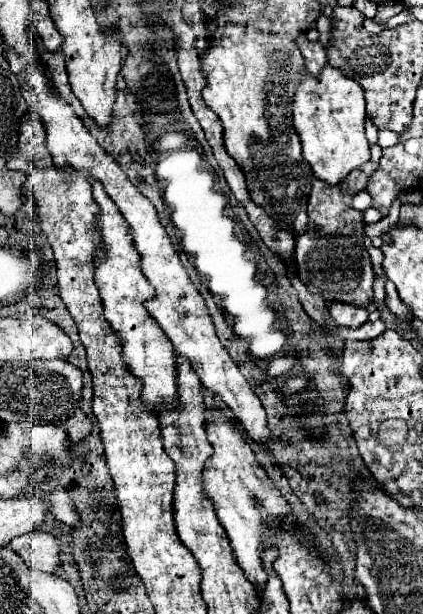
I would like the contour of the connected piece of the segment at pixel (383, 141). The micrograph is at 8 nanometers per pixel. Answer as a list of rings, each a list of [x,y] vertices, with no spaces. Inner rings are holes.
[[[382,130],[378,131],[378,145],[381,148],[387,148],[395,145],[398,141],[399,135],[395,132]]]

